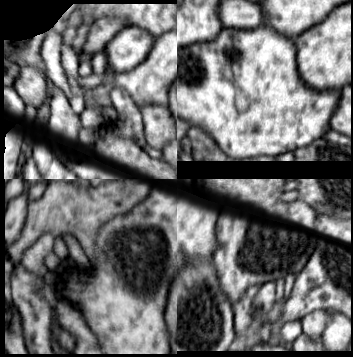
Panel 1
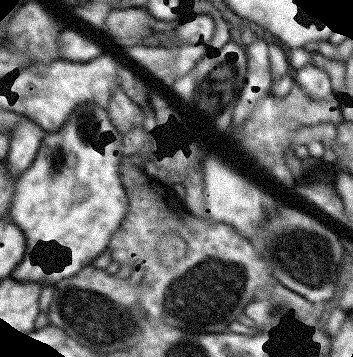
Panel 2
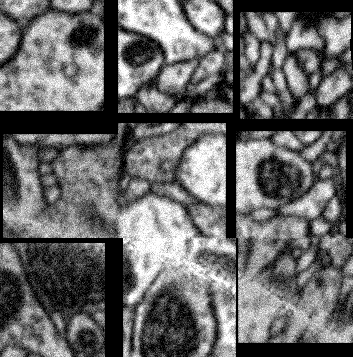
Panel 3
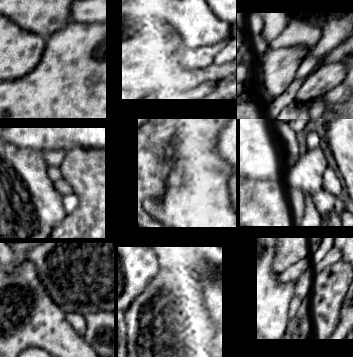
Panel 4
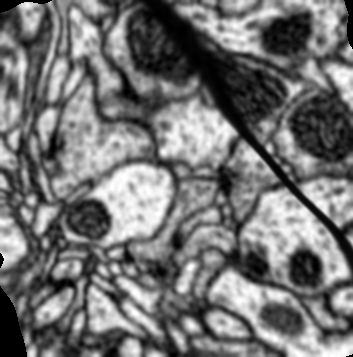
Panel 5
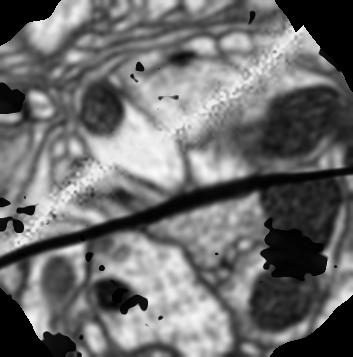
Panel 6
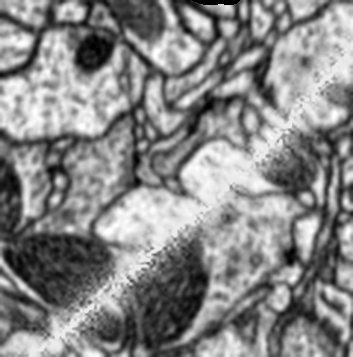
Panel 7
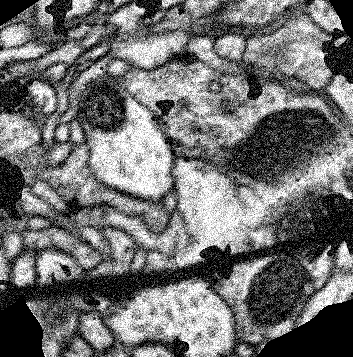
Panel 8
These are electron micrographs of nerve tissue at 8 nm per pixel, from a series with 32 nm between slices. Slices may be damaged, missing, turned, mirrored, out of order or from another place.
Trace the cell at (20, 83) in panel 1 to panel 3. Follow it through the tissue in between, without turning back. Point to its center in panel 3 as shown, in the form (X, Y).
(311, 61)

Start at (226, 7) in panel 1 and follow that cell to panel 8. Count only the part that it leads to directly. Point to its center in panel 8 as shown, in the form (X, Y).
(93, 327)

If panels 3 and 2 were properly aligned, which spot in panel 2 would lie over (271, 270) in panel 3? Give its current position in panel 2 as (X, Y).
(301, 175)

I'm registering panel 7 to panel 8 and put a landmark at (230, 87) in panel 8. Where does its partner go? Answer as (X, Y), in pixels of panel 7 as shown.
(249, 271)

